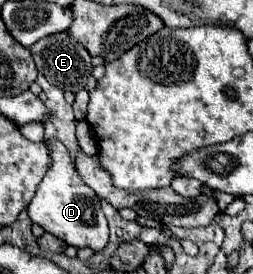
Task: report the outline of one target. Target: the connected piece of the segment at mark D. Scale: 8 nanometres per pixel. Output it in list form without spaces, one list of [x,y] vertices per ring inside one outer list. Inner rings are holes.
[[[50,138],[46,142],[46,148],[48,148],[48,154],[52,156],[50,168],[44,180],[38,184],[36,194],[32,196],[30,204],[26,206],[30,220],[42,226],[46,232],[58,236],[60,240],[66,240],[66,244],[70,246],[76,246],[76,248],[90,246],[94,252],[102,250],[108,242],[108,224],[106,224],[104,212],[100,210],[100,198],[78,176],[72,164],[70,152],[60,140]]]

